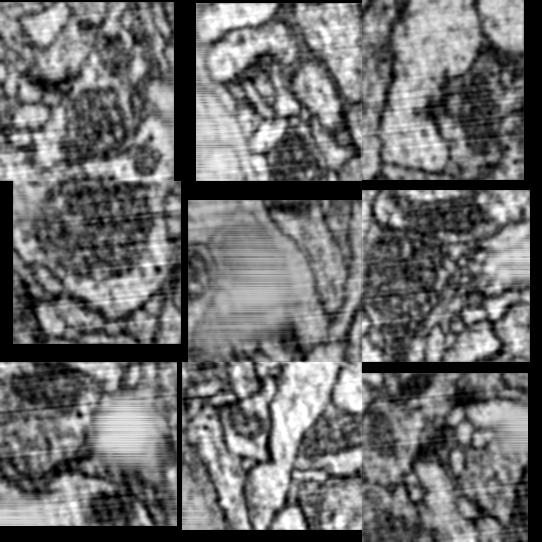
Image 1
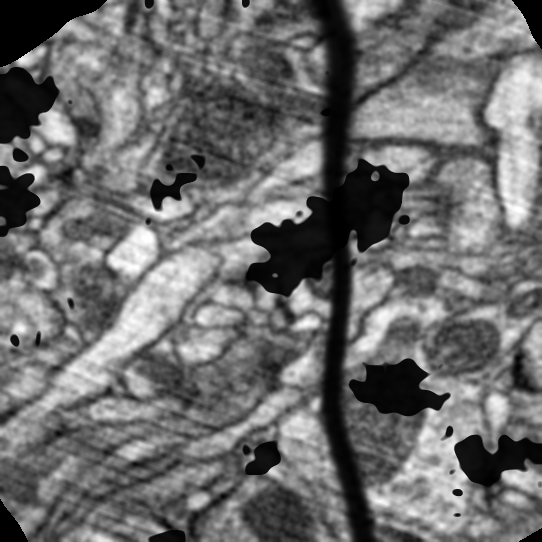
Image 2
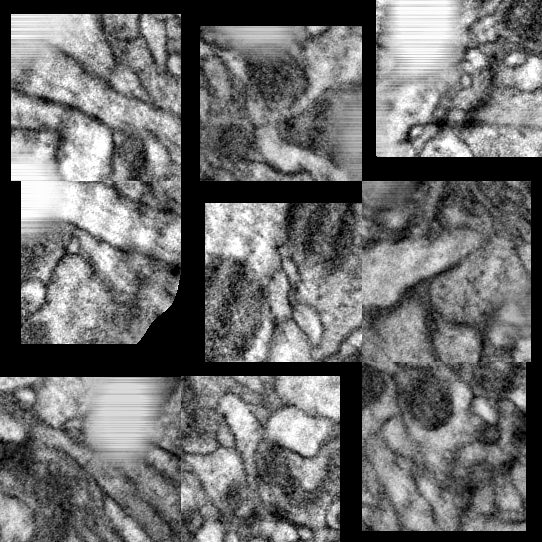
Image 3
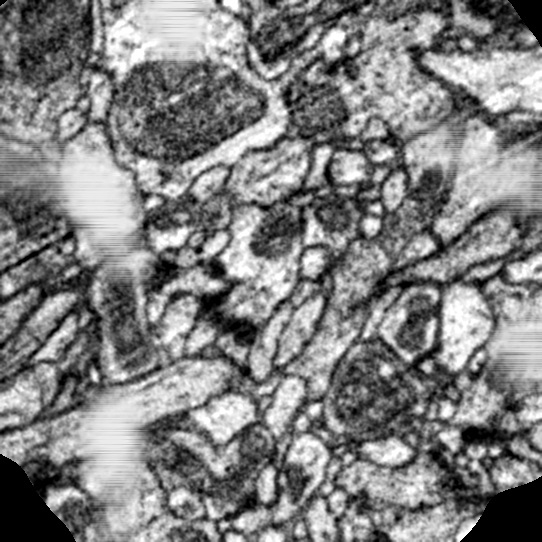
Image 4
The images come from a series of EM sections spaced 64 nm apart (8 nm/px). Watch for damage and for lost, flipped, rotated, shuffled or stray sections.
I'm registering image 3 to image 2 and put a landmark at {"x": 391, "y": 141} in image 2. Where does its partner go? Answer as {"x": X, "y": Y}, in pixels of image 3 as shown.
{"x": 101, "y": 21}

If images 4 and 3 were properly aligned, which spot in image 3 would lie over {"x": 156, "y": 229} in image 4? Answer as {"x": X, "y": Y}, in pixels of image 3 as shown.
{"x": 22, "y": 420}

